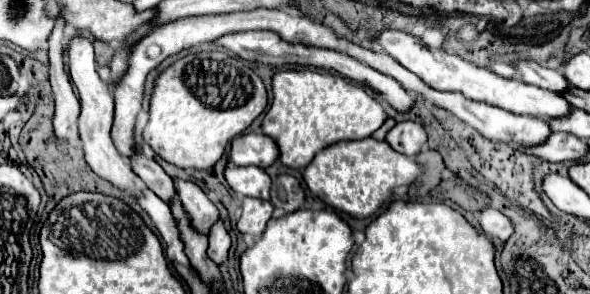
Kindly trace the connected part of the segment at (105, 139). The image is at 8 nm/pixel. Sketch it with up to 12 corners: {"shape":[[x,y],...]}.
{"shape":[[87,39],[65,45],[89,167],[137,197],[145,183],[111,139],[113,95]]}

